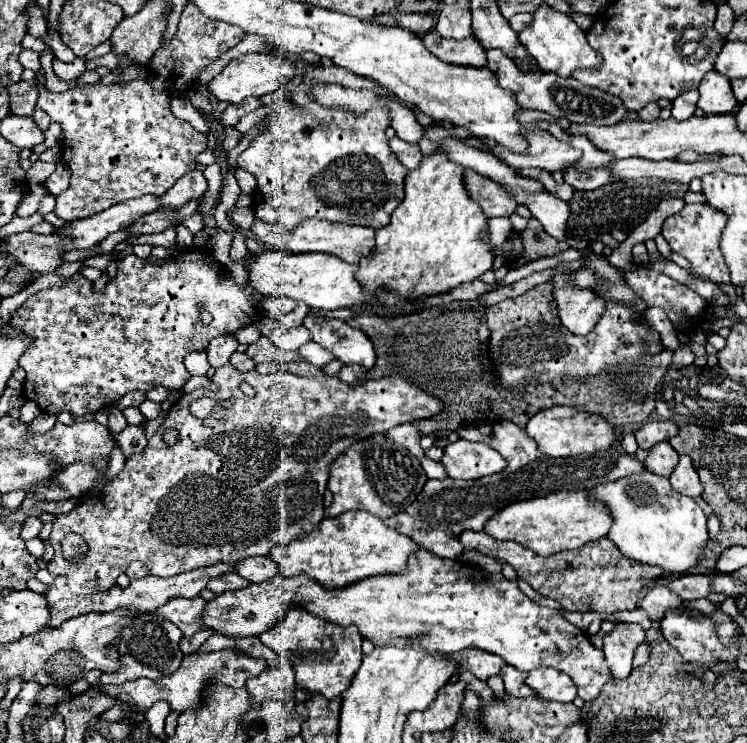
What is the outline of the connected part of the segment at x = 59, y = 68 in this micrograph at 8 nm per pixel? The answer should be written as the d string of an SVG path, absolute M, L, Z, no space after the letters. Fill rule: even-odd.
M59 59L53 61L53 71L61 81L75 81L79 75L85 73L85 59L75 59L73 63L61 63Z

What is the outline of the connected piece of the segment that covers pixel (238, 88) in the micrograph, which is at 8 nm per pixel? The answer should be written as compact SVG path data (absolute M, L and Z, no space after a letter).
M247 53L237 59L233 59L215 79L207 83L209 95L217 97L219 101L225 103L241 103L247 97L263 97L267 93L277 91L285 83L291 81L295 73L295 65L287 57L277 57L277 55L263 55L263 53Z

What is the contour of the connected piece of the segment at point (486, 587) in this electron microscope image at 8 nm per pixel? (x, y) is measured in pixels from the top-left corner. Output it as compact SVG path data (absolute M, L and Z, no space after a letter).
M415 551L407 559L407 567L401 573L383 573L383 575L371 575L371 579L361 579L359 583L353 583L351 587L341 589L323 589L319 583L309 579L307 575L297 577L283 577L275 575L263 583L249 583L243 589L227 591L217 595L213 601L209 601L203 609L201 623L221 635L227 637L259 637L261 633L275 627L291 607L303 607L305 611L313 613L319 619L325 619L337 627L351 627L355 625L361 633L361 637L369 639L375 647L381 645L395 645L405 647L411 645L425 653L455 653L461 649L483 649L489 653L499 655L507 665L517 667L519 671L531 671L537 667L553 667L563 673L567 673L577 693L583 701L593 701L603 685L613 679L603 651L599 651L583 633L579 627L571 625L567 619L563 619L561 611L541 607L533 603L517 583L503 577L503 573L487 573L481 567L475 567L471 563L443 559L431 551Z

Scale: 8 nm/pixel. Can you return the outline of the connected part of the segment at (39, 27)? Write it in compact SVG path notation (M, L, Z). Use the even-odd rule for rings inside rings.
M37 3L35 7L31 7L31 23L29 23L29 33L35 37L43 37L47 33L47 25L43 19L43 11L39 11Z

